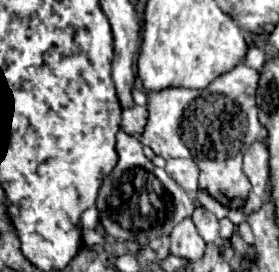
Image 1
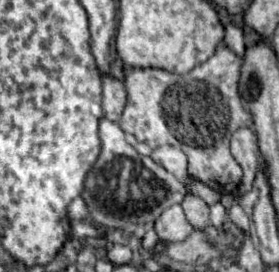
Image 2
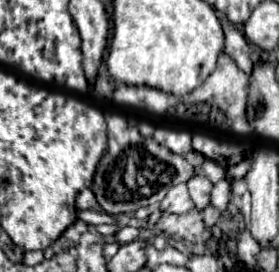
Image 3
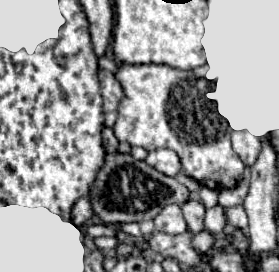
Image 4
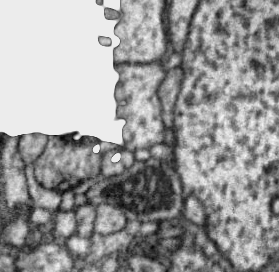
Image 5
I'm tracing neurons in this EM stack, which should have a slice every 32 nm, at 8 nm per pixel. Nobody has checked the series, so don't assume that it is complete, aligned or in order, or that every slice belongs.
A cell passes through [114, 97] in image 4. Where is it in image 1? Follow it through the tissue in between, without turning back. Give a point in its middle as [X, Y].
[134, 120]

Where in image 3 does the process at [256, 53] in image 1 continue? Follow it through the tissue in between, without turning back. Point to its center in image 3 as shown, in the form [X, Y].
[236, 45]

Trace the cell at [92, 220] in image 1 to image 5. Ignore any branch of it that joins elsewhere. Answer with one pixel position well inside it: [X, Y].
[191, 207]

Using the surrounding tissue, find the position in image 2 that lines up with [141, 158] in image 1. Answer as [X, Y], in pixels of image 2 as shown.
[125, 144]

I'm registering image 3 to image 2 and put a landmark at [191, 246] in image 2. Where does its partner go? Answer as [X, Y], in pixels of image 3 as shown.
[193, 222]

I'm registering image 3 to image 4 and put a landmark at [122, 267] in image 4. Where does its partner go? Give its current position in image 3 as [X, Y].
[126, 251]

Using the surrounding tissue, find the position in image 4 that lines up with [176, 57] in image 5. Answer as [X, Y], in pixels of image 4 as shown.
[102, 57]

